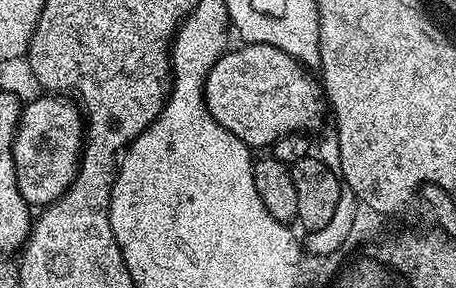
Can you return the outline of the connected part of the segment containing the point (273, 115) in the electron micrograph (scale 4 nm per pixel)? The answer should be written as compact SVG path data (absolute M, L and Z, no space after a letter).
M245 43L240 47L242 49L236 49L236 47L233 47L225 52L224 55L215 63L215 67L211 67L211 71L205 80L205 102L207 103L209 113L213 118L223 127L227 127L227 131L234 133L240 141L250 147L256 147L256 145L265 145L265 147L269 147L272 146L274 141L278 141L283 135L298 131L310 131L309 129L315 128L321 121L321 112L323 112L324 109L326 112L327 109L326 102L323 100L323 89L319 84L318 78L316 81L316 79L309 74L312 72L310 72L306 66L302 65L301 62L297 61L294 57L287 55L283 51L279 51L270 45L251 45Z

